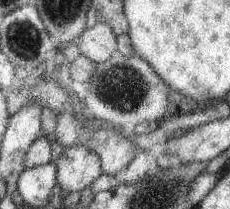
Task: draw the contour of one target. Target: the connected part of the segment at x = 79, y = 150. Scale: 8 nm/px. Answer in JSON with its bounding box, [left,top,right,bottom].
[52,143,102,193]

